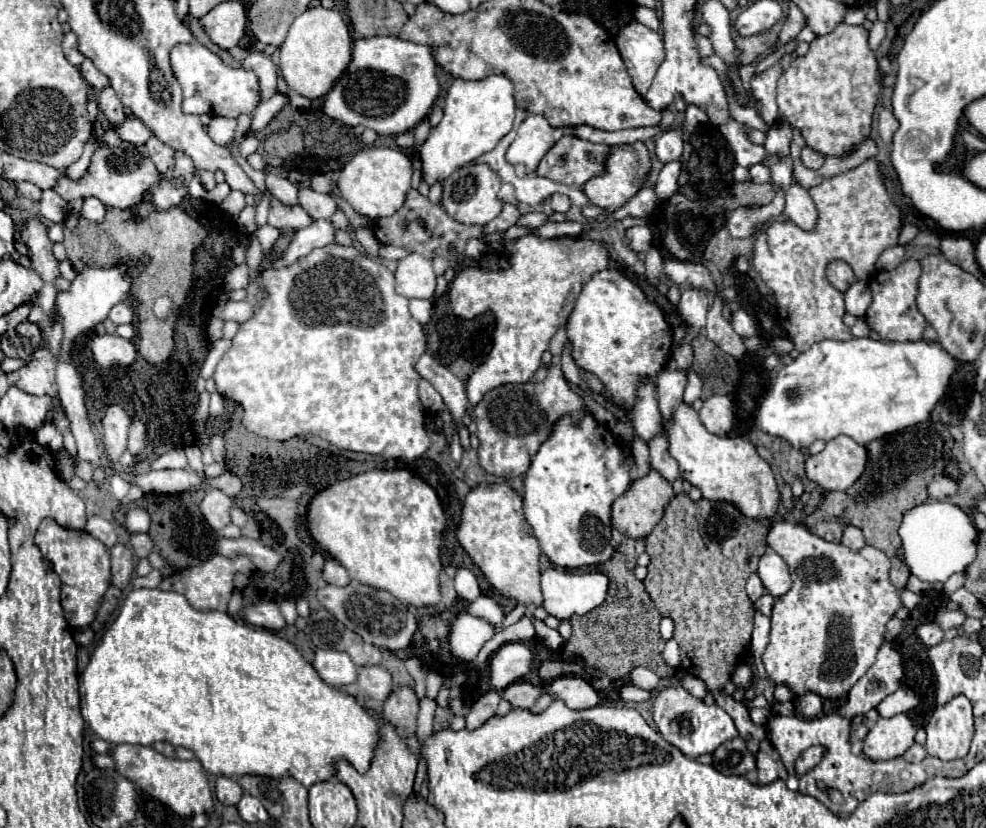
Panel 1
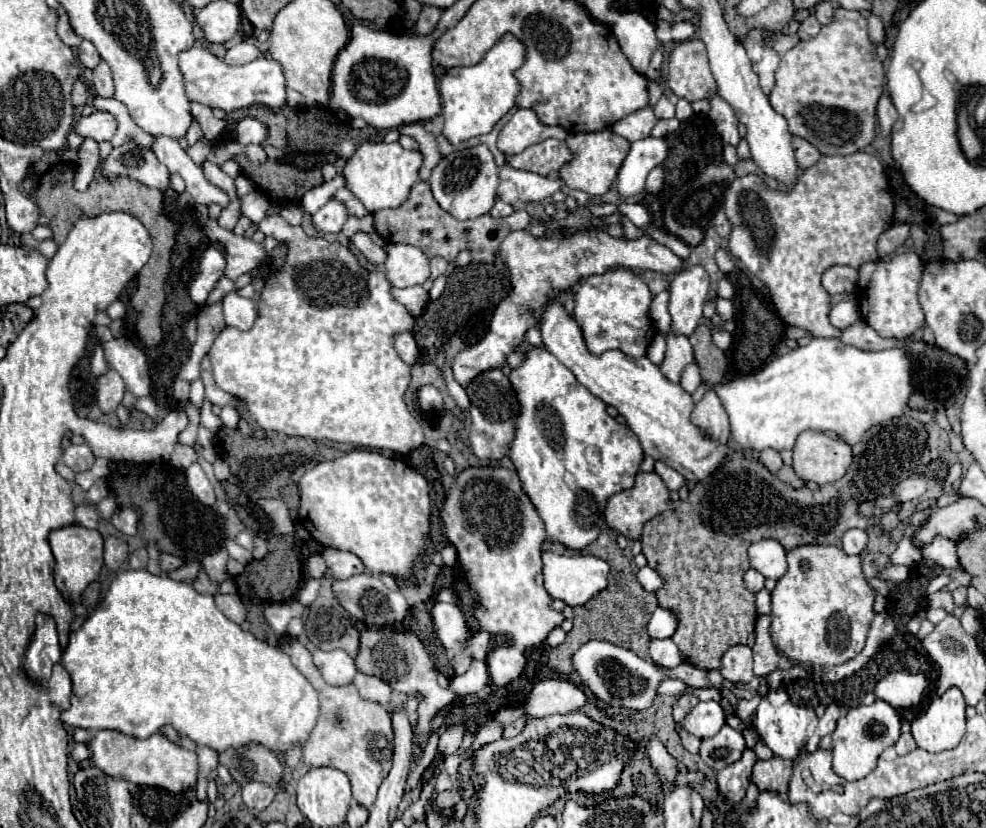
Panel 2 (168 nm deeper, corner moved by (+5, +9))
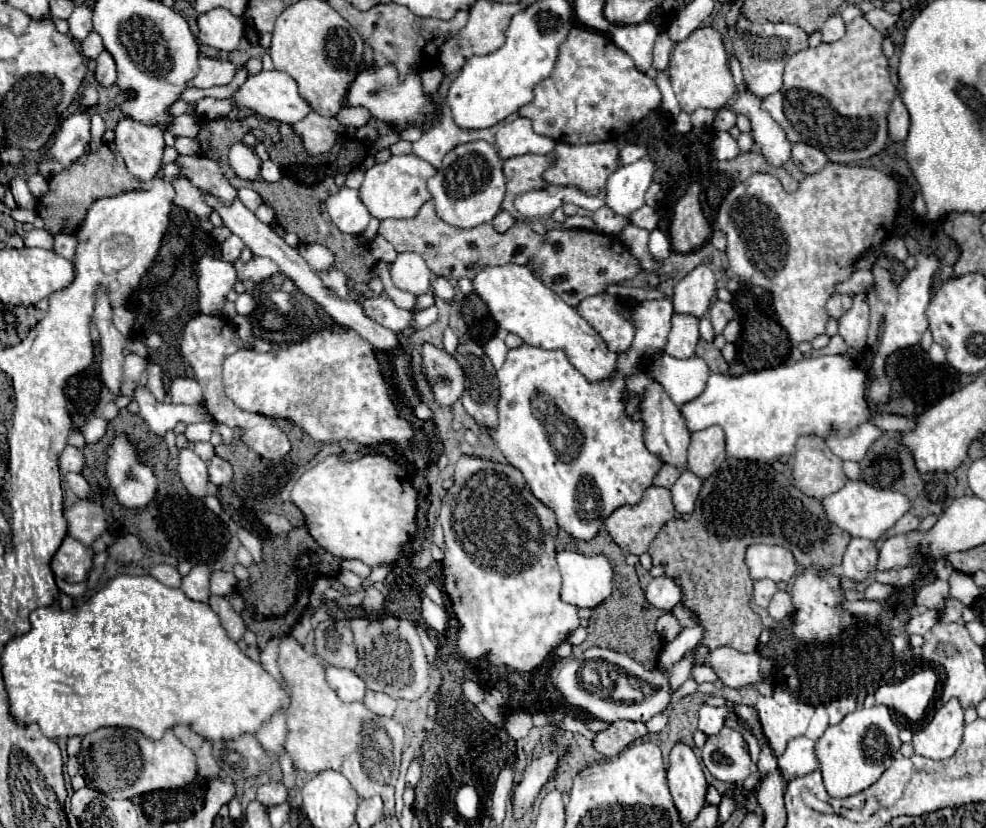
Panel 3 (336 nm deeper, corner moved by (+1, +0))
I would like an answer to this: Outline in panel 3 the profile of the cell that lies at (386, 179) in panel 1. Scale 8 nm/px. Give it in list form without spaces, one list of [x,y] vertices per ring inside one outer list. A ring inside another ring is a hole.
[[[399,155],[389,157],[383,163],[375,163],[367,169],[363,185],[359,187],[359,199],[369,209],[371,217],[375,219],[407,219],[417,215],[421,205],[431,199],[427,189],[427,179],[433,177],[437,171],[435,167],[429,167],[423,159],[417,159],[417,155]]]

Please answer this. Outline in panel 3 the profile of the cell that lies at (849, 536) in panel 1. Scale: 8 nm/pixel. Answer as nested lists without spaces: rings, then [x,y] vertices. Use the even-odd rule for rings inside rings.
[[[851,539],[843,565],[841,565],[841,575],[851,579],[851,581],[865,581],[877,565],[877,547],[869,539]]]

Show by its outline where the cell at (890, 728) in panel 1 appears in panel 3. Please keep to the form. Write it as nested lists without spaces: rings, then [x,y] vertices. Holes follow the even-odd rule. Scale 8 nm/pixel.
[[[885,705],[857,709],[849,713],[839,725],[827,727],[827,731],[817,741],[817,759],[821,763],[827,793],[831,797],[849,797],[871,787],[891,765],[899,747],[899,729],[893,723],[891,711]]]

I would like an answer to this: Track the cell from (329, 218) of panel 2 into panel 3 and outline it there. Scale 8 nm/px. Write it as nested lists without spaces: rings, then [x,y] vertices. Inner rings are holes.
[[[341,187],[341,191],[337,195],[331,195],[325,201],[325,205],[337,229],[349,235],[359,235],[371,219],[367,207],[361,203],[357,195],[357,189]]]

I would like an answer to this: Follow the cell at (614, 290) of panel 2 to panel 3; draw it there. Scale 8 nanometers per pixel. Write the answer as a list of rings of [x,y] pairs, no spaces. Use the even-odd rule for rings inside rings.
[[[609,293],[591,295],[577,305],[577,313],[605,339],[609,351],[629,351],[637,327],[629,319],[629,307]]]

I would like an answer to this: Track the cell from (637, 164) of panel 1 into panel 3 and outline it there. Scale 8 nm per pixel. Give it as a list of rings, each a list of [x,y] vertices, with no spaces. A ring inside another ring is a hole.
[[[613,141],[589,143],[589,145],[567,145],[557,143],[555,165],[549,167],[543,179],[551,185],[575,185],[587,195],[599,195],[605,189],[607,177],[619,167],[619,147]]]

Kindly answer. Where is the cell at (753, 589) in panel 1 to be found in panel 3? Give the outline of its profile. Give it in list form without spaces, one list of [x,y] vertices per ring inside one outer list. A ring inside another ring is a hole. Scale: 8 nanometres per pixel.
[[[761,579],[761,581],[755,581],[753,601],[755,601],[759,607],[767,607],[775,591],[777,591],[777,585],[775,585],[771,579]]]

